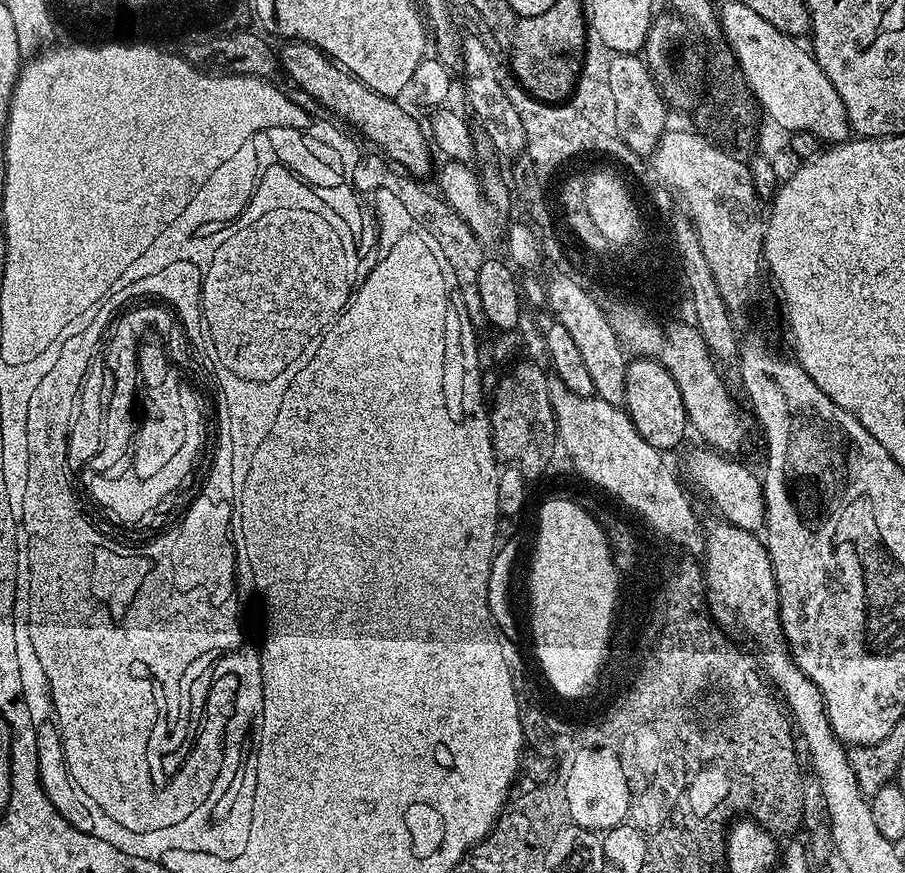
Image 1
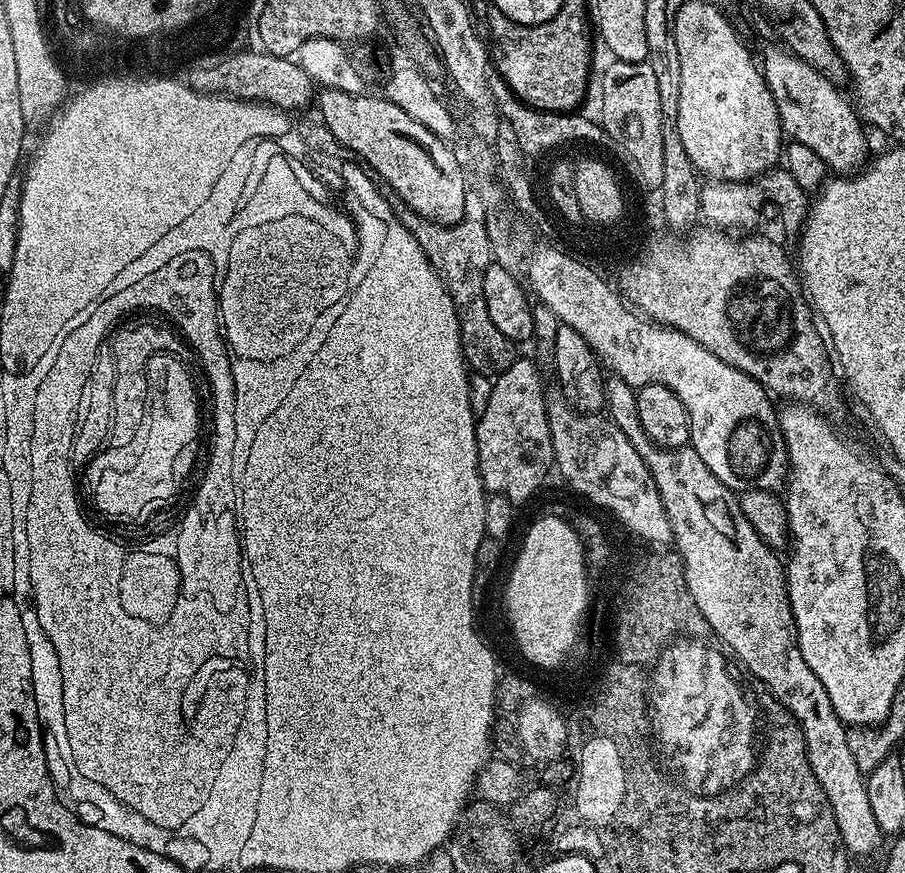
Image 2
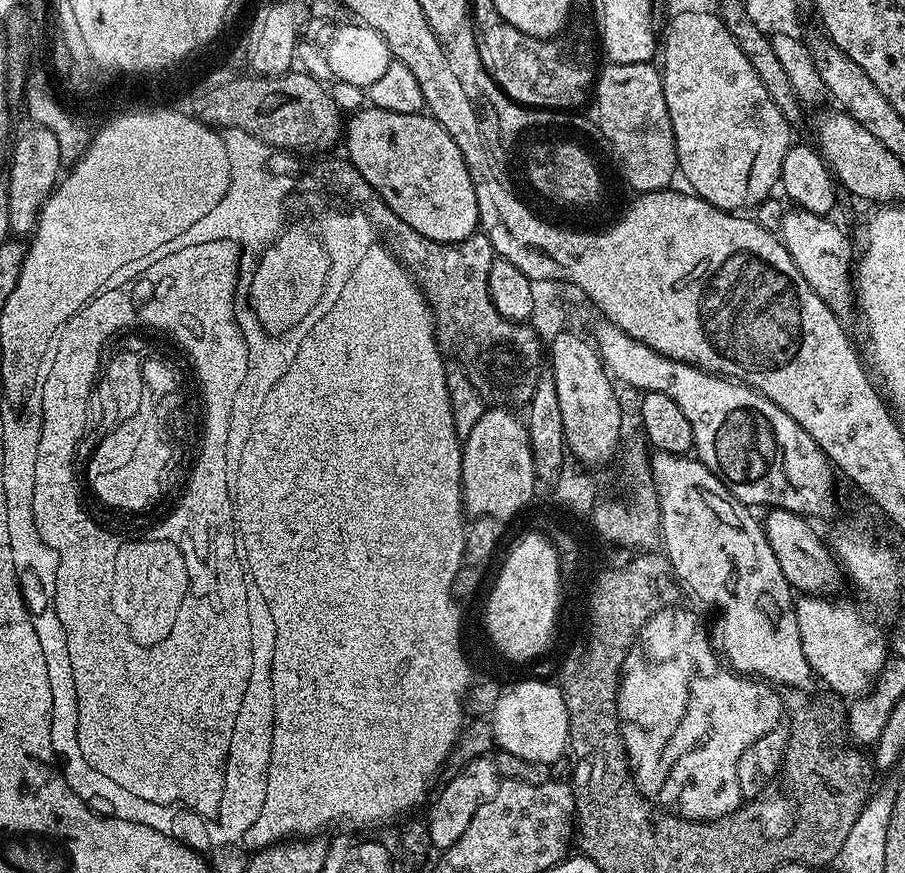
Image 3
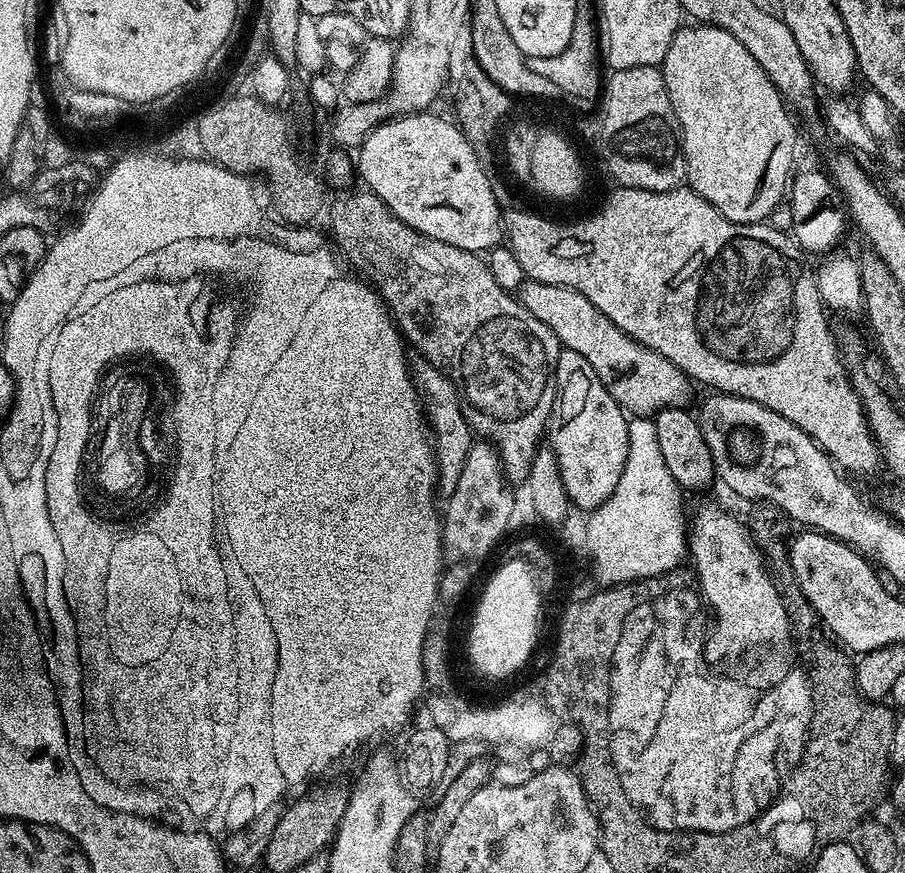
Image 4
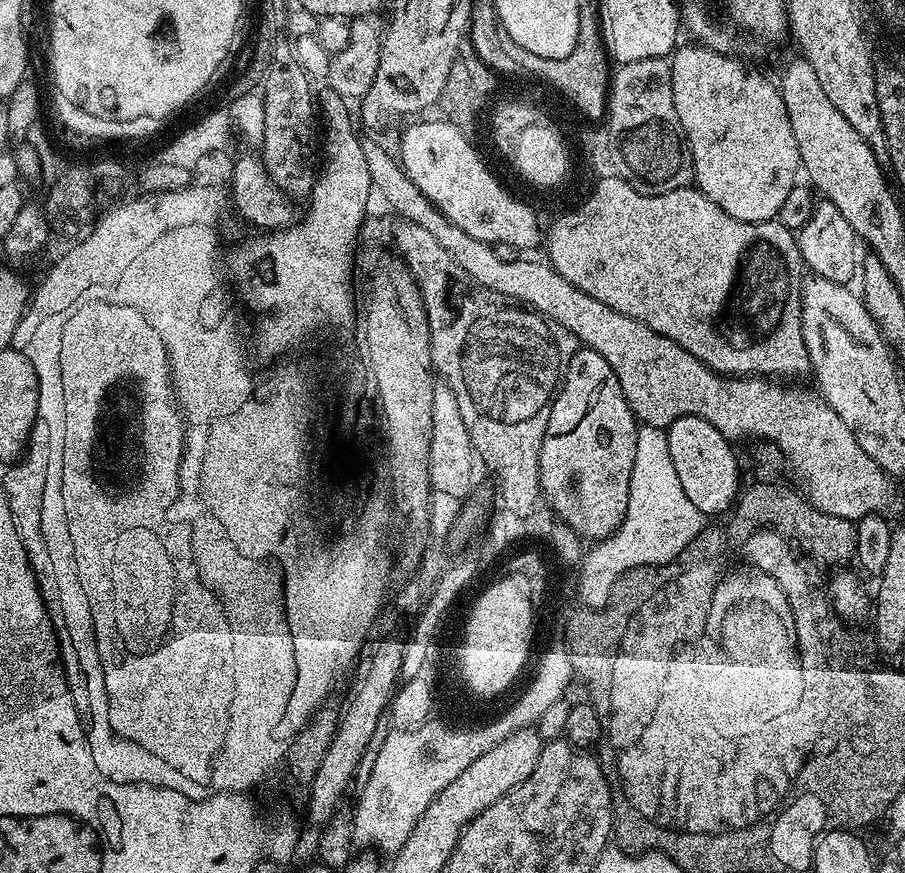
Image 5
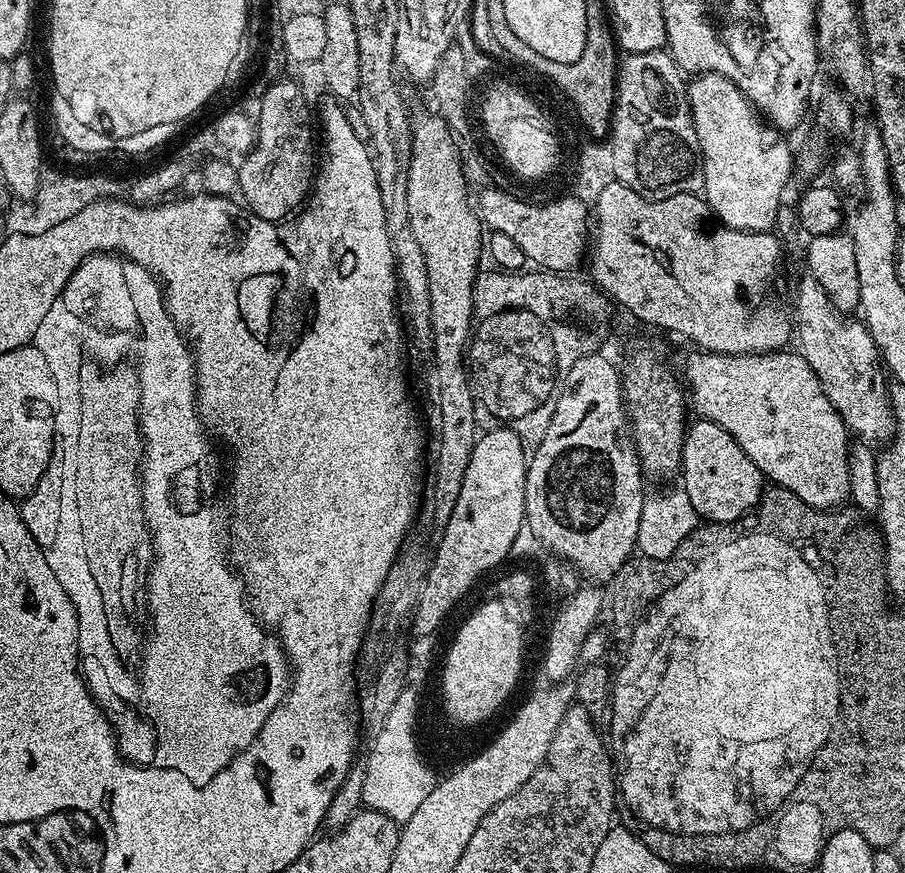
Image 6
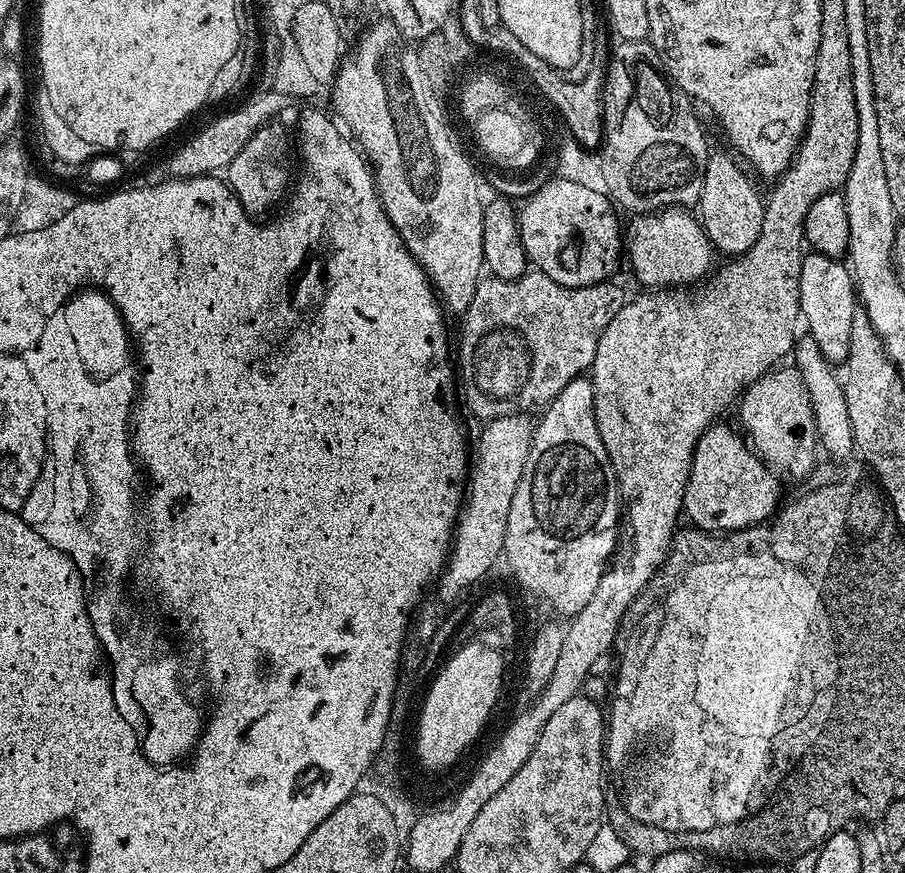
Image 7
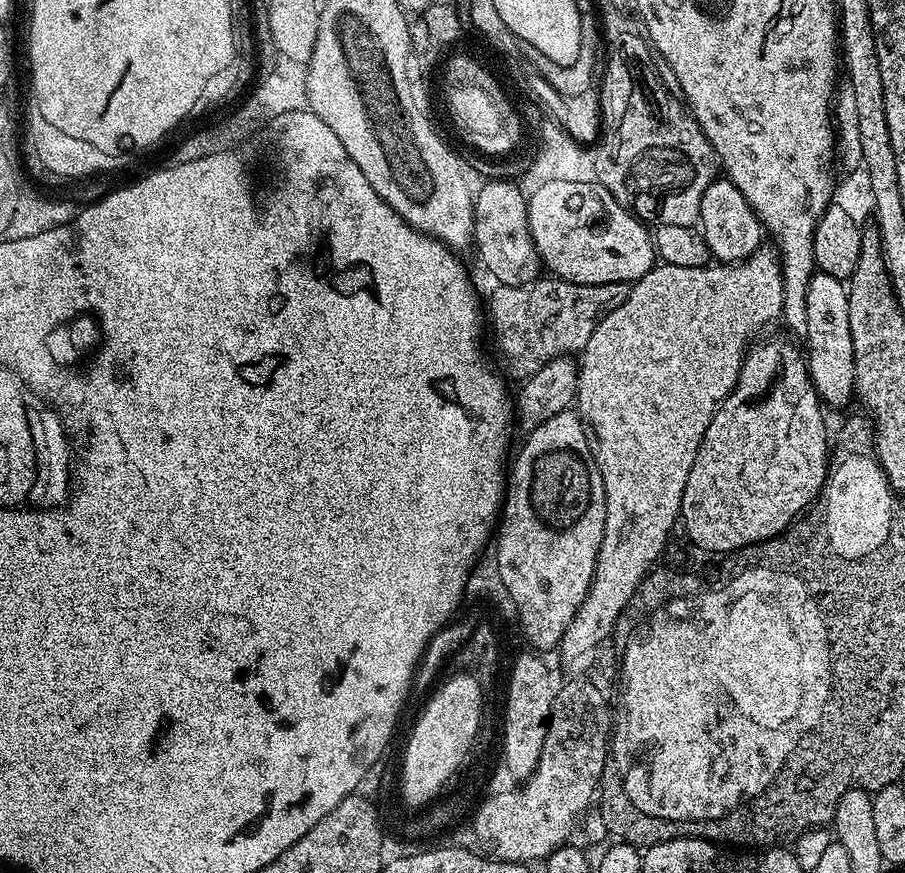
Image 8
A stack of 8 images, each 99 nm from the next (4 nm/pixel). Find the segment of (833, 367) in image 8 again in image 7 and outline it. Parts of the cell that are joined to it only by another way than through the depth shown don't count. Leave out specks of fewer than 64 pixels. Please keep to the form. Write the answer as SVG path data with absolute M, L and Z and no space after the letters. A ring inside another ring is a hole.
M821 252L805 255L800 275L800 314L808 319L807 335L818 342L818 350L833 366L843 365L850 350L850 326L858 310L858 293L851 271L840 265L839 259L823 256Z

